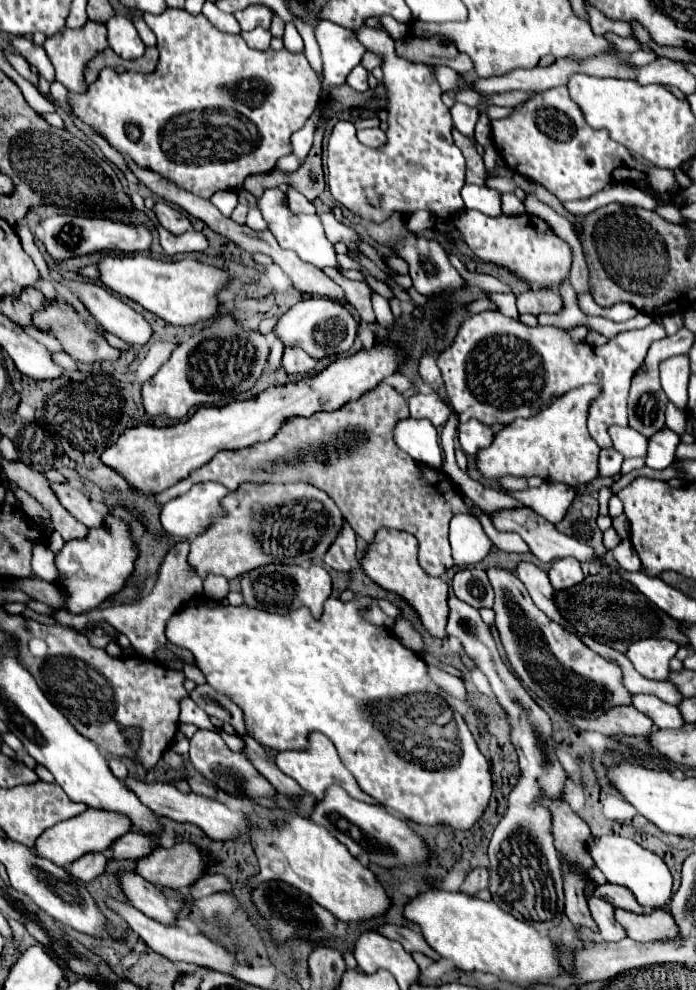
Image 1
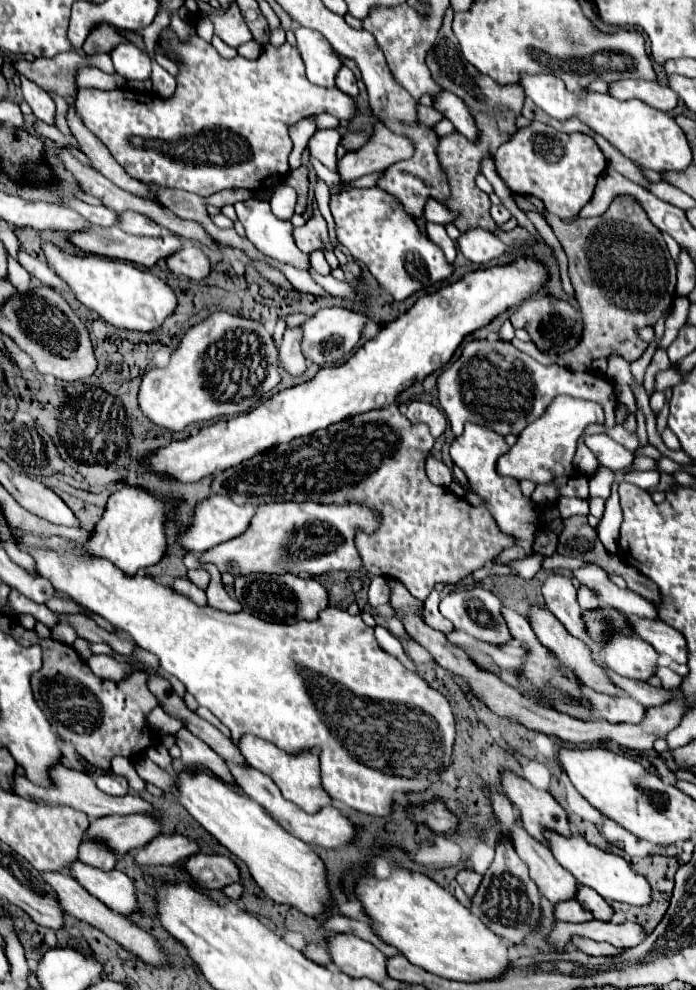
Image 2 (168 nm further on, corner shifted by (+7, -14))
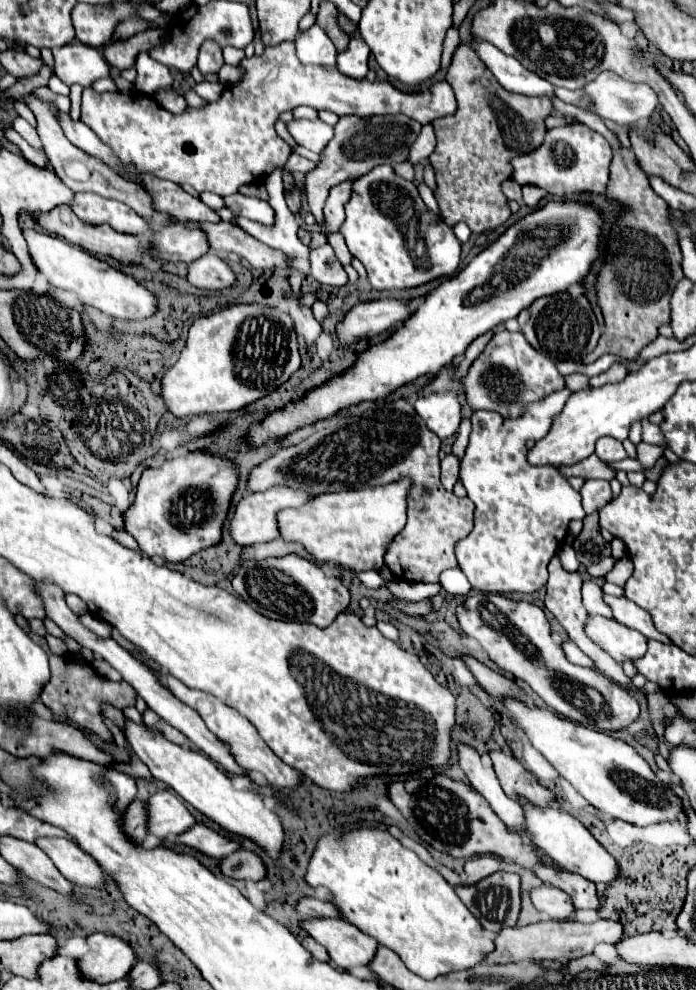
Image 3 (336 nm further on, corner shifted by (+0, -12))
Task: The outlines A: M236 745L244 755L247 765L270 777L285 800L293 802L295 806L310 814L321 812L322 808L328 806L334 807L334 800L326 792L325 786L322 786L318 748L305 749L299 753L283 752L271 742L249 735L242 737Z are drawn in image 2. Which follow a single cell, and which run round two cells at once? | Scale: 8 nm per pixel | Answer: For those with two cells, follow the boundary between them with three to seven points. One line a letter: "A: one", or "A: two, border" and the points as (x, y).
A: one

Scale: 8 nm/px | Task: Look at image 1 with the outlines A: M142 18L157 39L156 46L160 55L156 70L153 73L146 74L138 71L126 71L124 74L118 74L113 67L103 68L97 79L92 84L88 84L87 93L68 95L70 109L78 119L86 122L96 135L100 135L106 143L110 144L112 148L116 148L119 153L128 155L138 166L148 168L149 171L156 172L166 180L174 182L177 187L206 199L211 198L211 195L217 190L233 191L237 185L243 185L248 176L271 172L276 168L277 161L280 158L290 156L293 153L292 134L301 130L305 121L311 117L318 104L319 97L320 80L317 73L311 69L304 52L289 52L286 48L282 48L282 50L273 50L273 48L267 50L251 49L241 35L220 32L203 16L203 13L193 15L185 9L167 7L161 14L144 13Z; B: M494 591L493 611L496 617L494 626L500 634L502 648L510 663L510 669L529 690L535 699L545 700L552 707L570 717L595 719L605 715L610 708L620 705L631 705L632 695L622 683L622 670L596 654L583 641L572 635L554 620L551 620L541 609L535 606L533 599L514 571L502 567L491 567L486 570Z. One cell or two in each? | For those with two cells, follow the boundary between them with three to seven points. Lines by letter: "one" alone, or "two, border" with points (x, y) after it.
A: one
B: one

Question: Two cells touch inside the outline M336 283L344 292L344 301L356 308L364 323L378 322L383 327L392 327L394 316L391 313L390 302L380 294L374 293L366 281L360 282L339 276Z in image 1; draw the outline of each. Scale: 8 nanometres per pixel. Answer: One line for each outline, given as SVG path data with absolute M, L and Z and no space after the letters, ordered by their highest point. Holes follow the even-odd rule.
M339 276L339 280L336 283L344 292L344 301L349 302L349 304L356 308L356 311L359 313L358 315L364 323L370 324L376 322L371 296L374 290L366 281L360 282Z
M372 293L371 296L376 322L380 323L383 327L391 328L394 322L394 316L391 313L390 302L378 293Z

